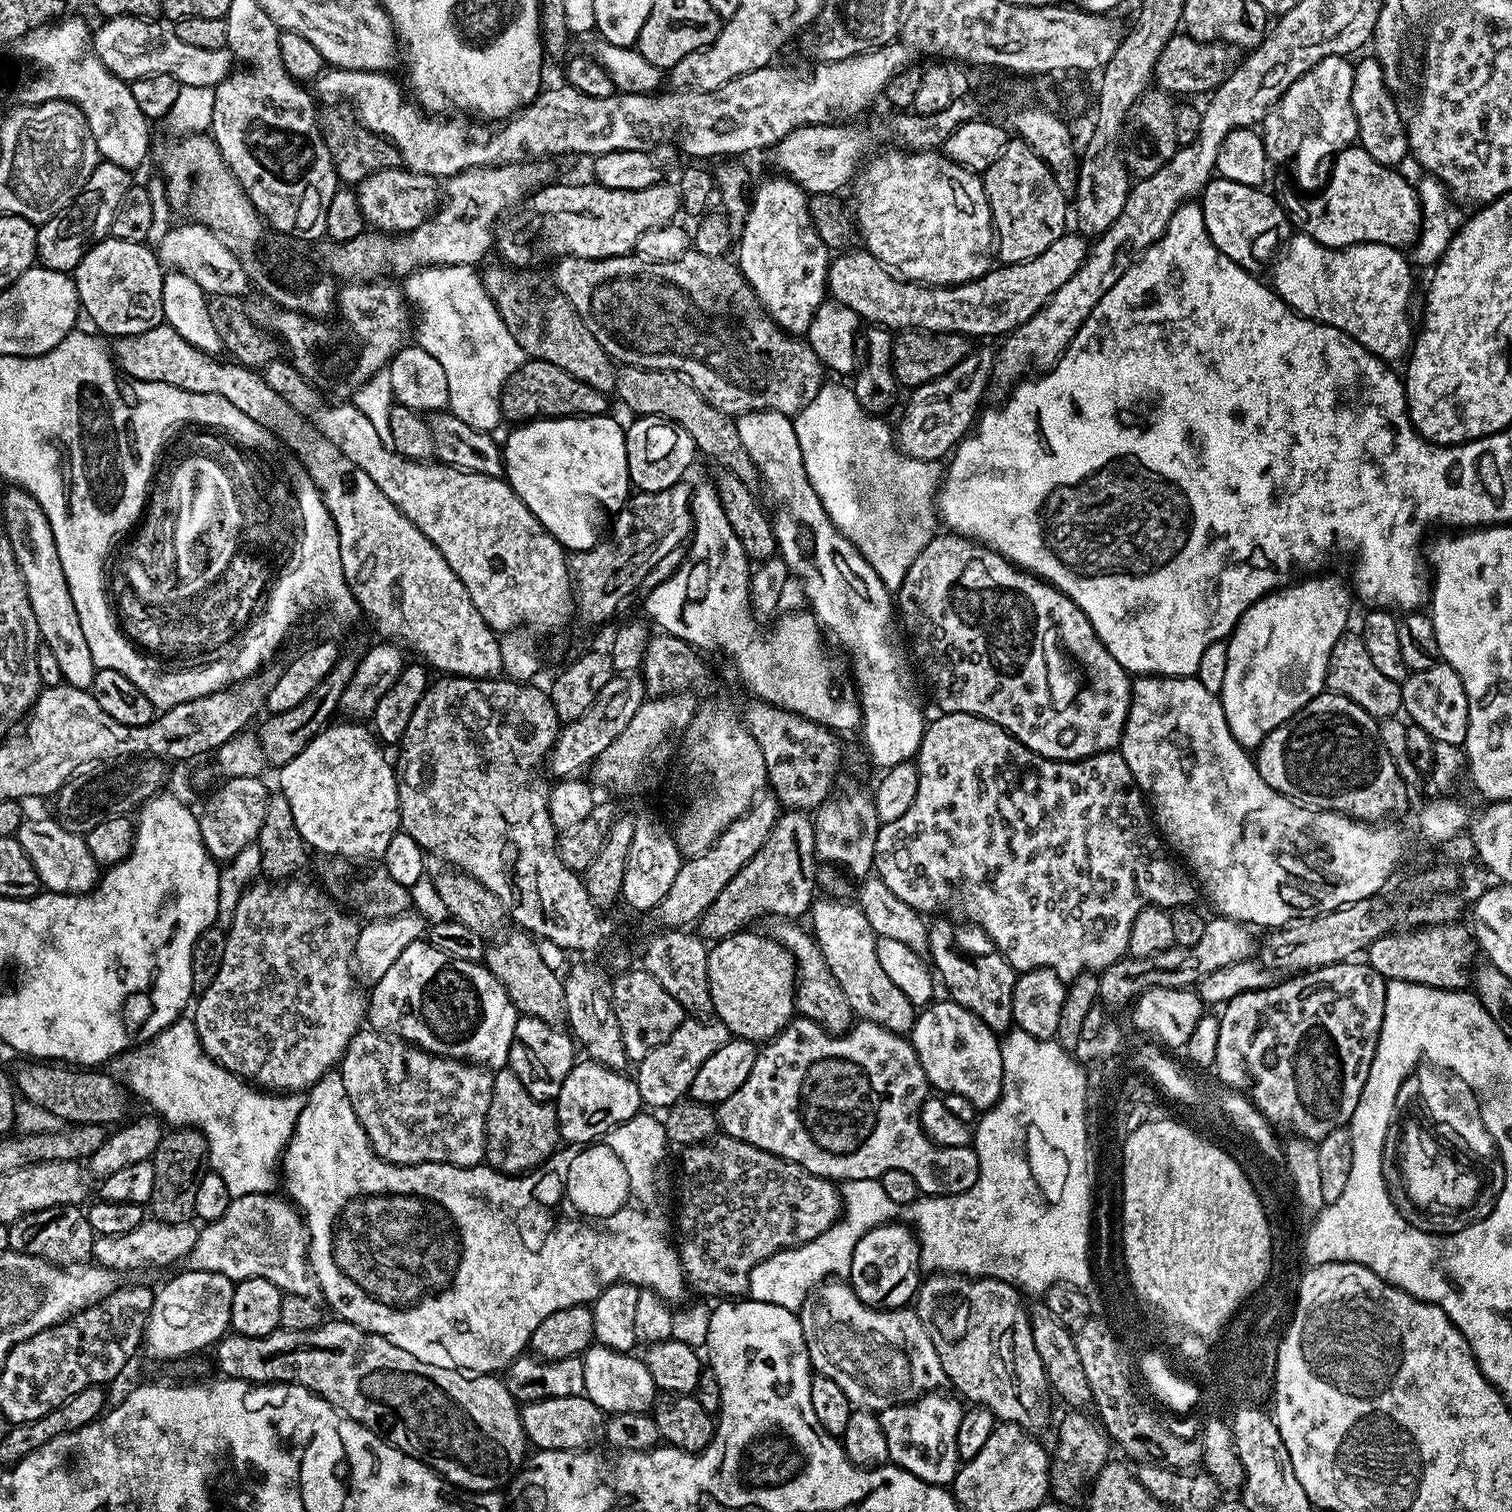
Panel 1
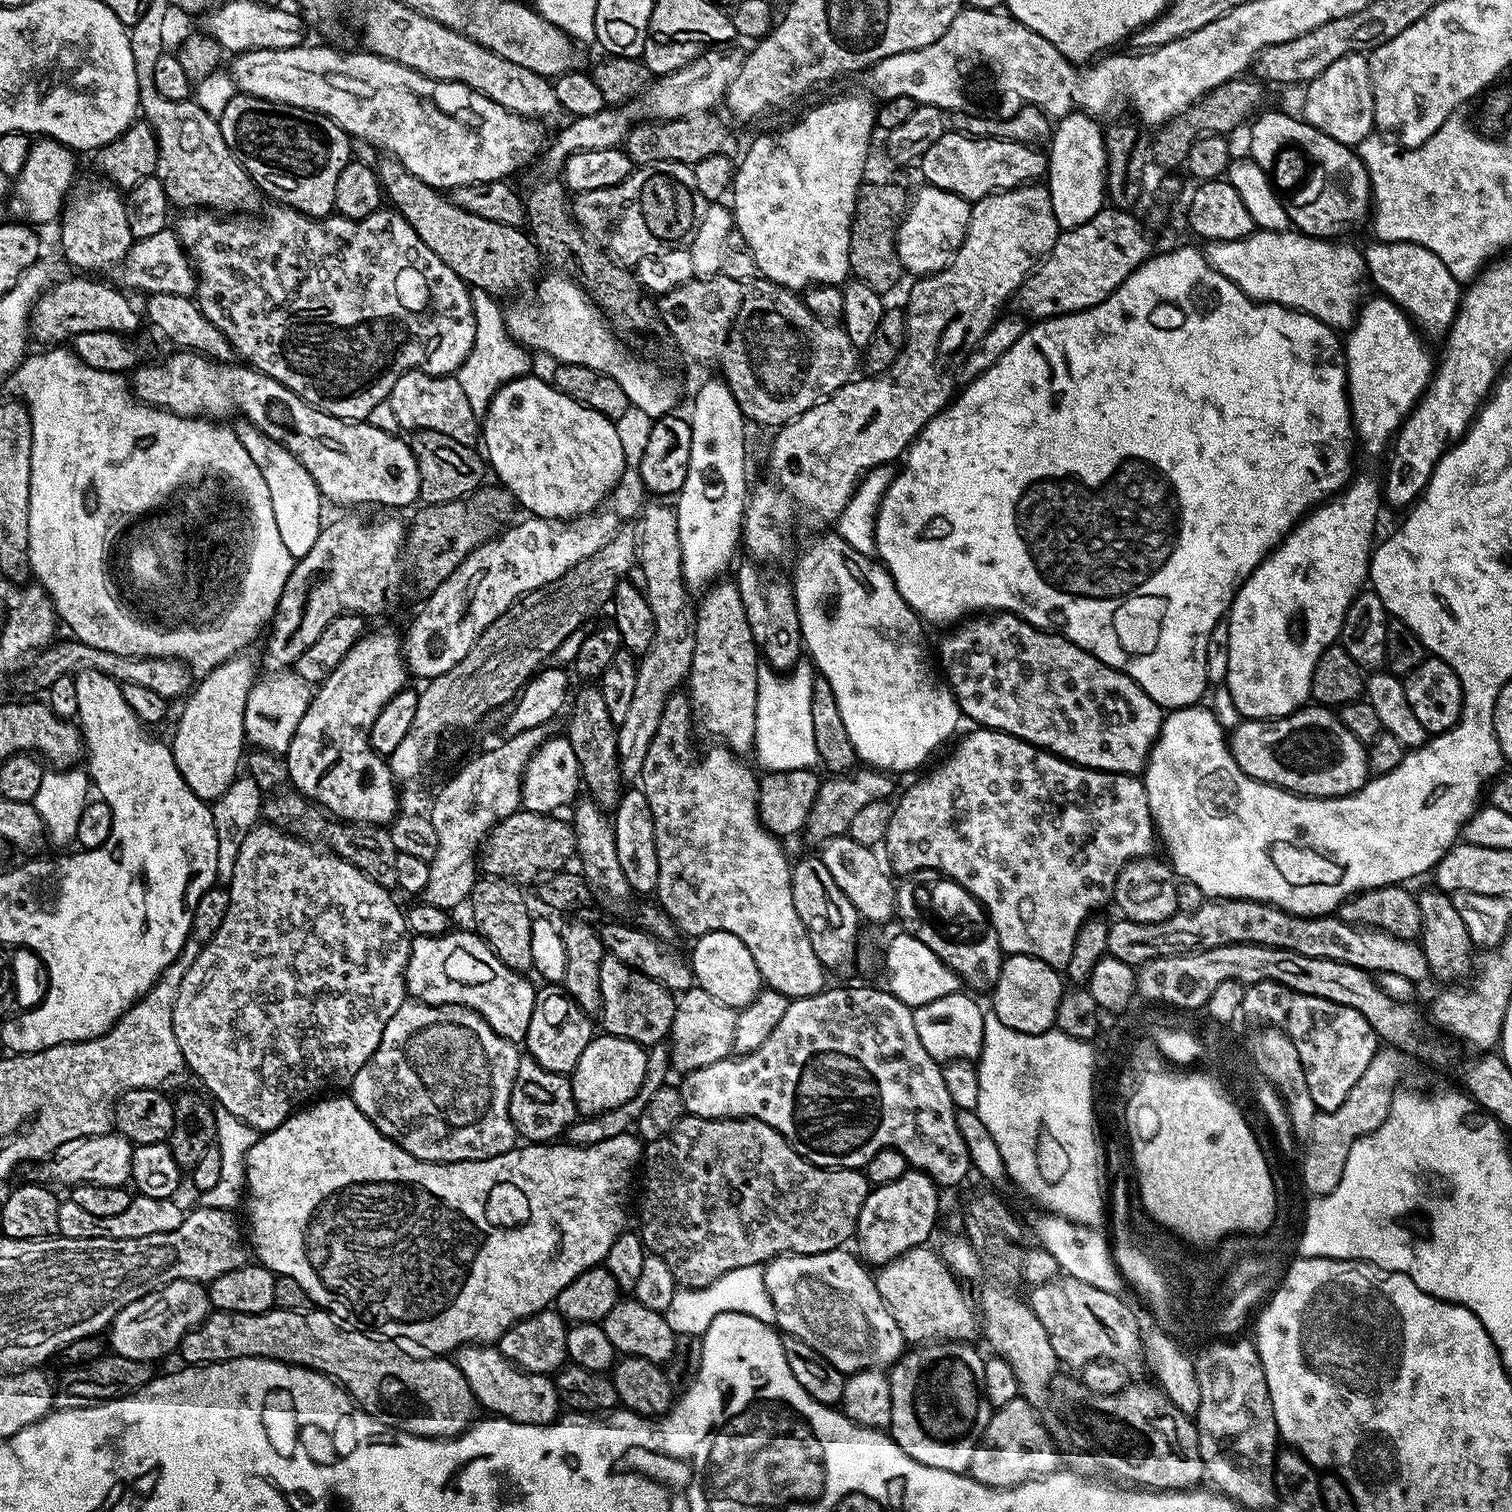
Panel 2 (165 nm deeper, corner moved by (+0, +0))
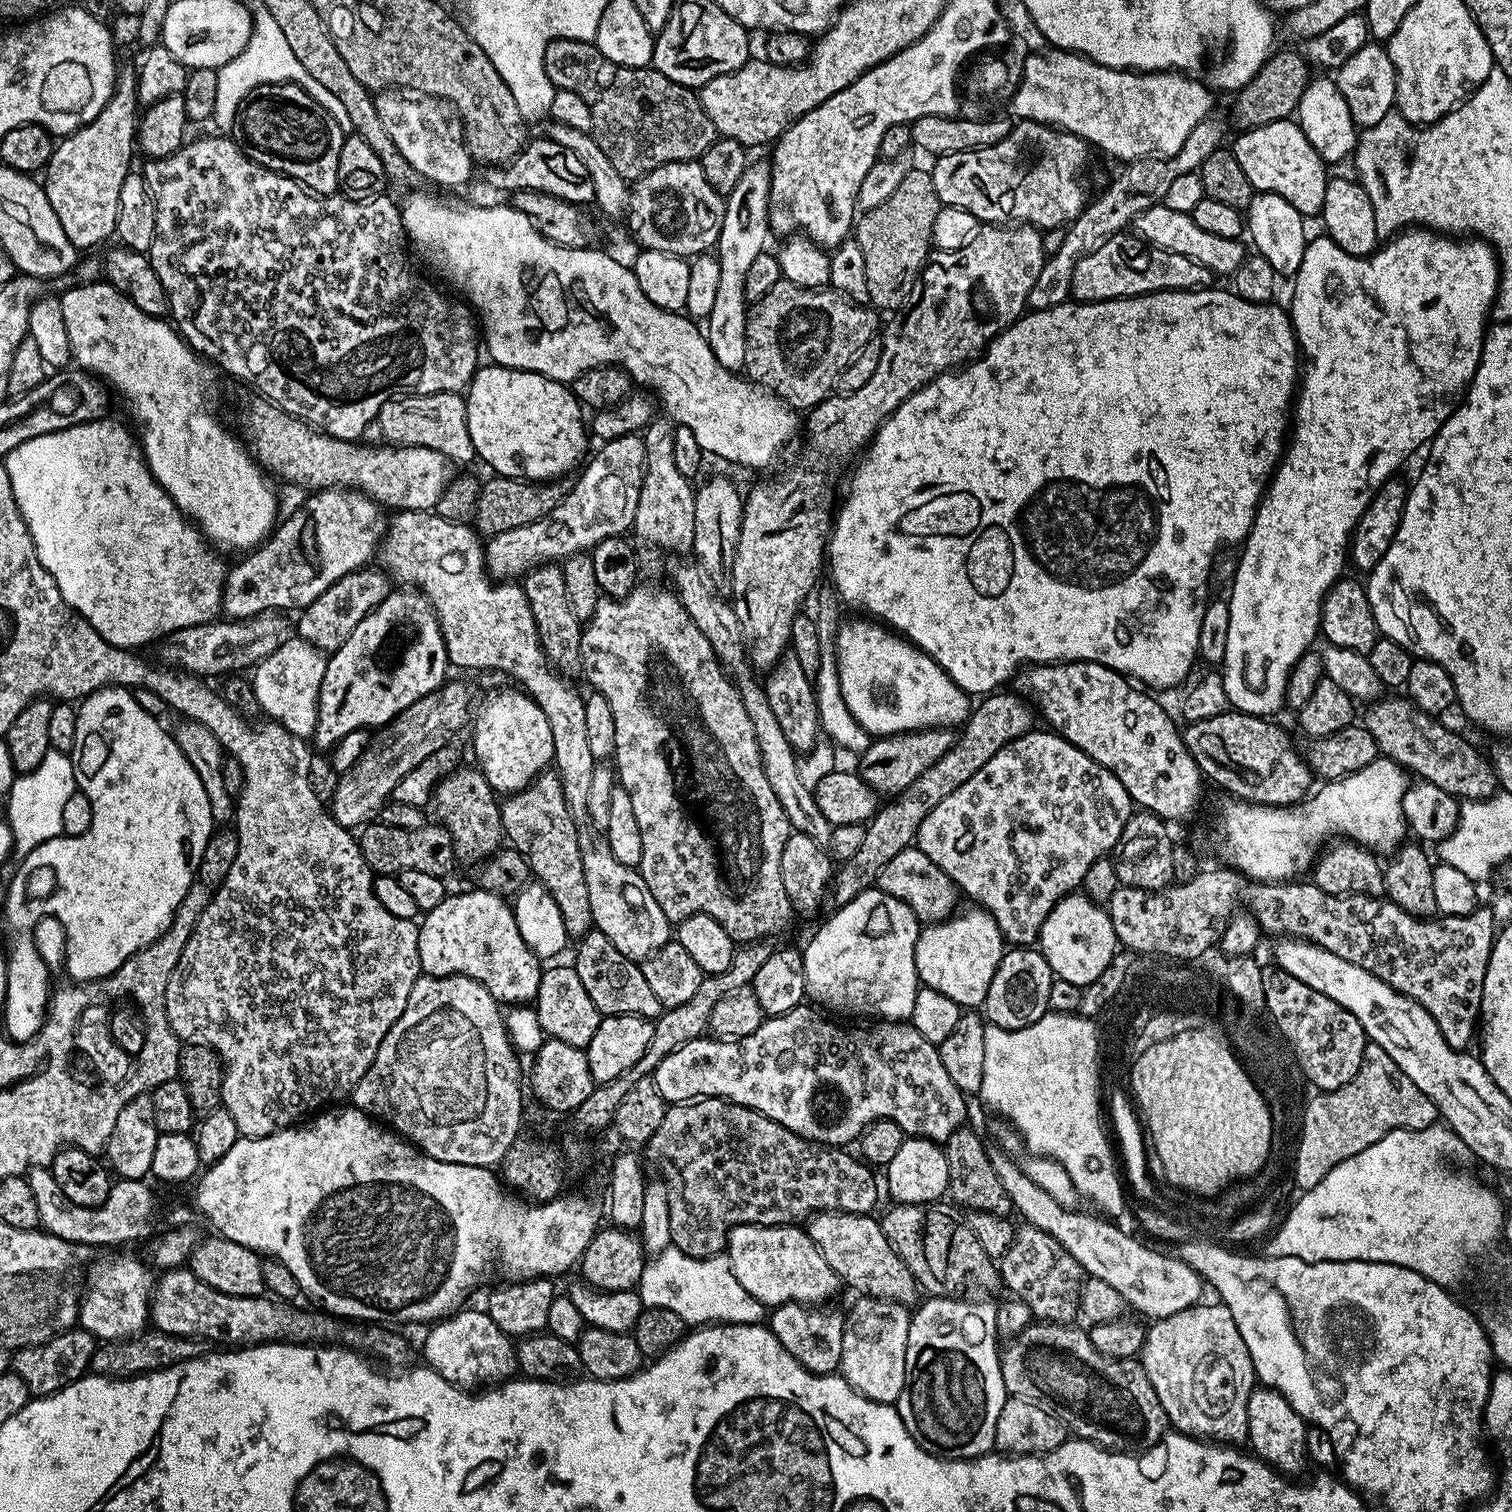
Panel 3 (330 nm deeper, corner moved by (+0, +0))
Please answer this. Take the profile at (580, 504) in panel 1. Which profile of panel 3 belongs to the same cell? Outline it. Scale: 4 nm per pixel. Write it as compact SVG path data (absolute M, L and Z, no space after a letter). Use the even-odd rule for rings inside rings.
M484 366L477 367L476 373L472 376L472 382L466 389L466 399L468 402L466 406L466 422L470 430L470 442L474 442L474 450L476 451L477 457L479 457L481 461L484 459L485 462L493 468L491 471L495 473L495 475L513 476L515 480L534 480L537 482L563 477L565 474L568 474L568 471L570 471L576 463L579 465L581 461L585 459L584 451L588 448L590 436L586 431L586 416L584 420L583 414L585 415L585 413L582 411L582 405L572 392L571 387L569 387L567 383L559 380L552 380L548 376L543 376L537 372L523 372L521 368L487 367L488 368L484 368Z

